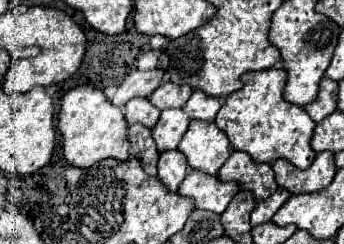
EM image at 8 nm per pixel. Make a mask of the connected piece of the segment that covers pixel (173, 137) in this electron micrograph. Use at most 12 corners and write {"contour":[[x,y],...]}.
{"contour":[[164,109],[152,129],[158,151],[176,149],[188,129],[182,109]]}

